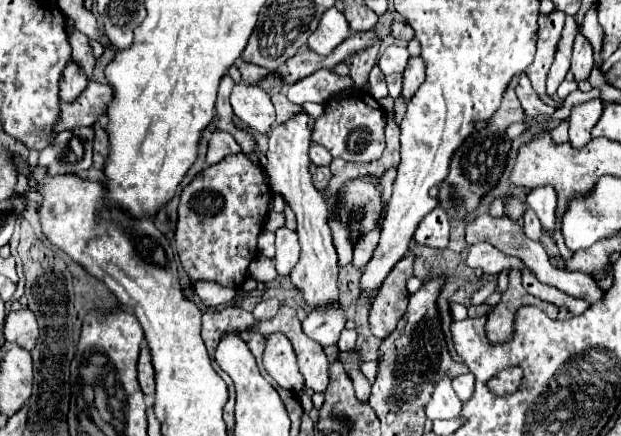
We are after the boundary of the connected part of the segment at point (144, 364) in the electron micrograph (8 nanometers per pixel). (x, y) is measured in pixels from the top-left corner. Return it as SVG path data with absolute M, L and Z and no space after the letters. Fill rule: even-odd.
M147 344L141 346L141 354L139 354L139 384L141 384L141 390L143 390L145 398L151 402L153 392L155 392L155 380L153 380L151 358L147 354Z

